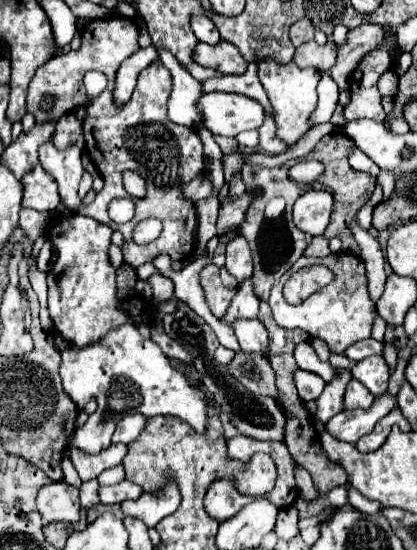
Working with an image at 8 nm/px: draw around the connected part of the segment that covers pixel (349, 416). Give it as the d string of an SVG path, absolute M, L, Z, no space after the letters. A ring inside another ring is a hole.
M384 393L384 395L376 397L372 407L366 411L342 411L342 413L334 415L326 423L326 429L330 431L332 437L354 445L362 435L370 433L374 429L374 425L392 411L394 405L396 405L396 399L392 399L390 395Z

